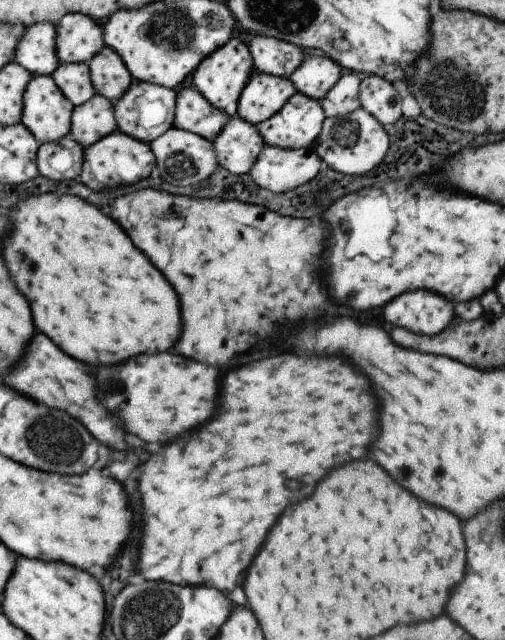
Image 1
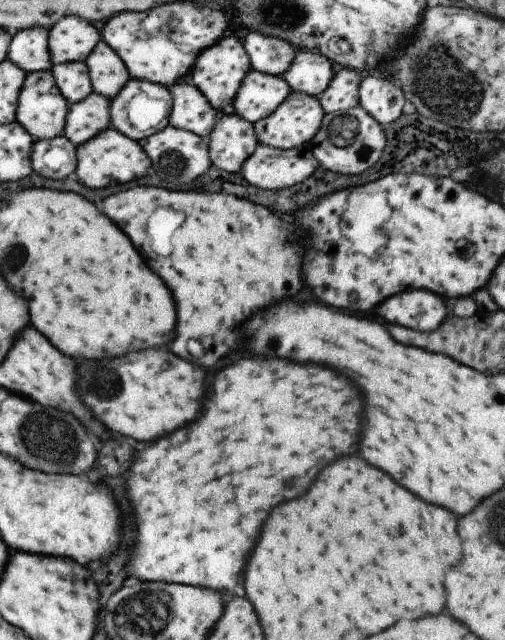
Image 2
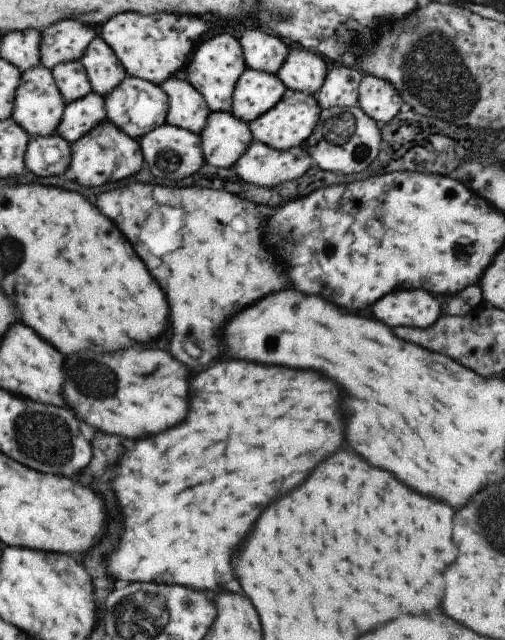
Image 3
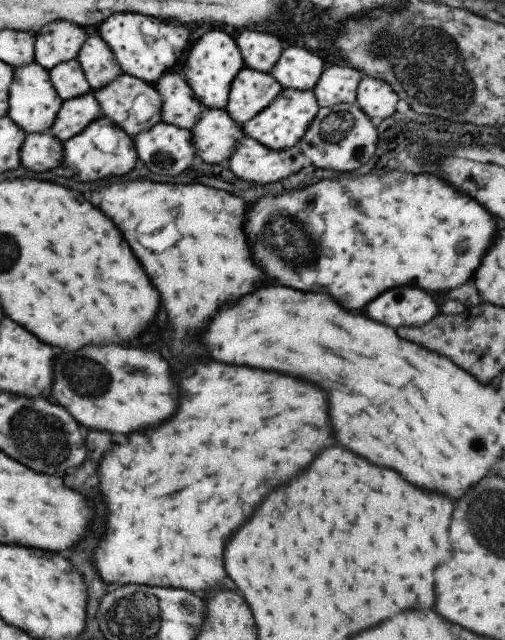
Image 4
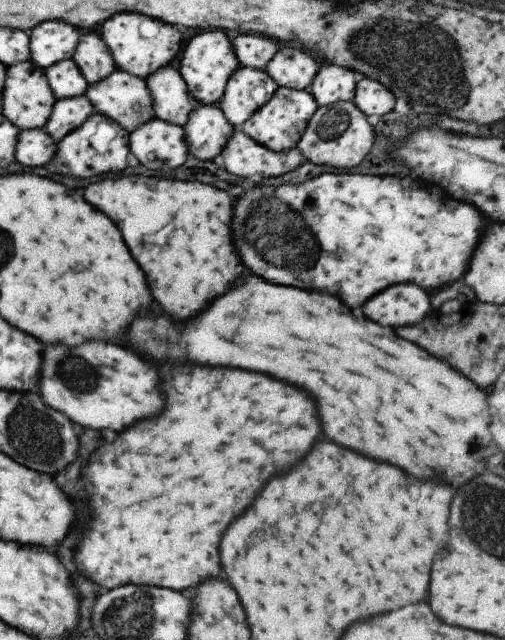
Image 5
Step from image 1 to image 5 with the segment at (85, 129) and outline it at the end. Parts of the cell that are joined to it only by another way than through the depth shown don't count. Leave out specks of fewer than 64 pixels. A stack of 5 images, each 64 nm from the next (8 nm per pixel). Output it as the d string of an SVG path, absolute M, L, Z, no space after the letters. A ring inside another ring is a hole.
M84 95L55 99L53 110L51 110L47 122L43 124L42 131L49 134L53 142L59 142L71 130L79 128L89 118L89 114L93 113L93 106L89 104L89 100Z

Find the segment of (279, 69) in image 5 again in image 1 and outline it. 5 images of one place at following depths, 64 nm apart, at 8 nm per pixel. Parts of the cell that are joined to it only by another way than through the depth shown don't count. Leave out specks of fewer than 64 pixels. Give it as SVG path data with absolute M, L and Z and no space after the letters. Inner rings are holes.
M306 51L305 58L295 67L293 74L288 76L295 92L321 100L324 94L339 80L340 66L329 57L320 53Z

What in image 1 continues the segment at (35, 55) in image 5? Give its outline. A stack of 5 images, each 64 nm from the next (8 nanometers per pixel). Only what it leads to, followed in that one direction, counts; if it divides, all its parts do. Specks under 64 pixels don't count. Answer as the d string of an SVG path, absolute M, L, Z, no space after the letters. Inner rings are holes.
M65 14L55 26L59 63L86 63L105 46L102 28L81 14Z

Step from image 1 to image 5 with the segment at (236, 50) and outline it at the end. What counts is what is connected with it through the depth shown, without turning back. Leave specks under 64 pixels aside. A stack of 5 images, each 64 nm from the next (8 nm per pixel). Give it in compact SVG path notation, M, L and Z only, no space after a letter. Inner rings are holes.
M209 30L195 34L191 40L183 43L174 65L185 81L189 94L199 105L209 106L209 104L217 105L221 100L225 84L233 74L233 70L239 66L239 62L235 58L233 46L227 36L219 30Z

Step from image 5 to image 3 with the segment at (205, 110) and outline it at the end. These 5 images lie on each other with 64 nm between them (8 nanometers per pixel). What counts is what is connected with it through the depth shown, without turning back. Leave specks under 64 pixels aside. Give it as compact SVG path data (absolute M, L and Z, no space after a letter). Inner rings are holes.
M212 112L199 132L199 150L205 163L220 168L233 169L233 164L243 156L253 142L249 124L235 118L230 112Z

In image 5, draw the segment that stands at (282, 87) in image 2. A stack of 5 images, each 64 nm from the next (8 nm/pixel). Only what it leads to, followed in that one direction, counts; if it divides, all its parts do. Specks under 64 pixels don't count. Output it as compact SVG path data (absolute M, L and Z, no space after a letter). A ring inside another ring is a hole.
M239 65L227 80L217 105L227 122L239 128L255 110L271 100L277 87L264 70Z

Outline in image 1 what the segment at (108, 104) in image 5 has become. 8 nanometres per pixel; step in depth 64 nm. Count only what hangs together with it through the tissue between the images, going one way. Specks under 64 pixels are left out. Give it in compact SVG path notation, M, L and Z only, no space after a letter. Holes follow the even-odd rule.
M132 80L127 92L119 100L112 102L117 131L147 144L153 142L165 130L173 127L175 93L175 90L164 86Z

